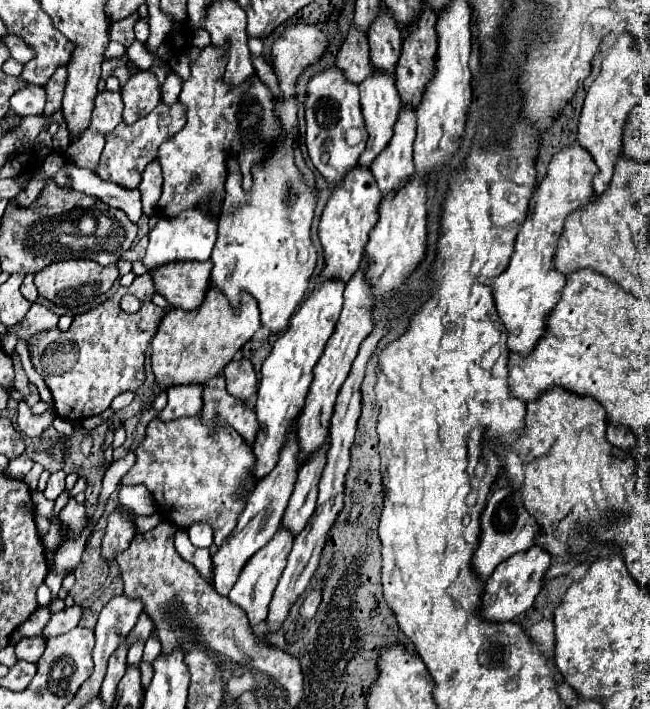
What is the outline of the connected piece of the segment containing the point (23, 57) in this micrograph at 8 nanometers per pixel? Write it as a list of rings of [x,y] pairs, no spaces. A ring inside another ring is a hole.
[[[7,34],[7,36],[3,36],[3,40],[5,40],[5,46],[11,50],[11,56],[13,56],[17,62],[27,64],[29,60],[33,60],[35,52],[33,52],[33,48],[29,48],[29,46],[23,42],[23,38],[19,38],[19,36],[15,36],[15,34]]]

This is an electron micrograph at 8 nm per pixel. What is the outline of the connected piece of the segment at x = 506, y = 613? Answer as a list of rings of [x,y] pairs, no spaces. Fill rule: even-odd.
[[[533,546],[525,552],[517,552],[515,556],[501,562],[491,574],[491,578],[487,580],[487,586],[483,592],[481,616],[493,622],[507,622],[523,614],[527,608],[531,608],[531,604],[535,602],[535,596],[543,588],[543,578],[549,564],[551,564],[551,556],[541,546]]]

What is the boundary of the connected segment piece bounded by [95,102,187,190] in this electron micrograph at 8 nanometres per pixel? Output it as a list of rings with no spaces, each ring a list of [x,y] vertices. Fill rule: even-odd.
[[[181,102],[173,104],[173,106],[167,106],[167,104],[159,104],[151,114],[147,114],[145,118],[137,120],[135,124],[125,124],[121,122],[113,132],[109,132],[105,136],[105,150],[101,154],[101,160],[99,160],[99,166],[97,166],[97,176],[103,178],[103,180],[109,180],[117,186],[123,186],[123,188],[137,188],[141,184],[141,174],[145,170],[145,166],[149,162],[155,160],[157,156],[157,148],[173,138],[173,134],[177,134],[183,126],[185,126],[185,106]]]

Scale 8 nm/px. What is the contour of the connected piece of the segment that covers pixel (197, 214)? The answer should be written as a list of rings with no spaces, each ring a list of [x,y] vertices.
[[[187,208],[177,216],[167,216],[167,218],[159,218],[159,222],[153,226],[153,230],[149,232],[149,246],[147,246],[147,254],[143,258],[143,264],[147,270],[153,270],[157,266],[163,264],[171,264],[171,262],[179,262],[179,260],[209,260],[211,250],[215,246],[217,240],[217,216],[197,208]]]

